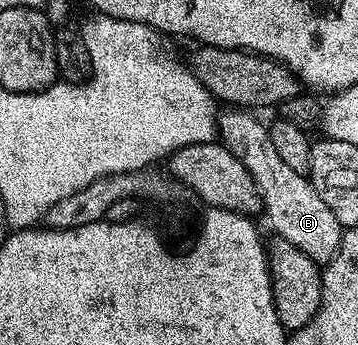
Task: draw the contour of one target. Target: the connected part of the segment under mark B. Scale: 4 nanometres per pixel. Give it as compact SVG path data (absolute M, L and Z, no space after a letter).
M237 108L226 109L218 117L216 124L220 141L234 156L241 159L243 168L247 168L258 194L261 195L263 215L269 221L272 233L287 240L287 244L295 244L299 252L307 252L313 262L328 262L341 243L341 222L335 220L335 212L331 212L331 208L323 204L323 196L319 196L308 177L292 169L290 165L283 164L282 157L271 144L268 125L249 114L252 113L242 112Z

